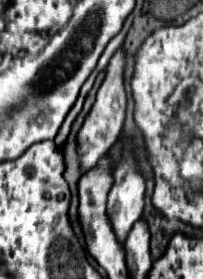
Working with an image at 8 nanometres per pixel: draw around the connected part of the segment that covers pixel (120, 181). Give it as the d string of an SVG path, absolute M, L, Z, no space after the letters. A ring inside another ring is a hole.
M133 150L127 152L127 160L113 172L113 186L109 190L107 214L113 226L113 232L119 242L127 240L129 230L141 218L145 196L145 180L135 170Z

